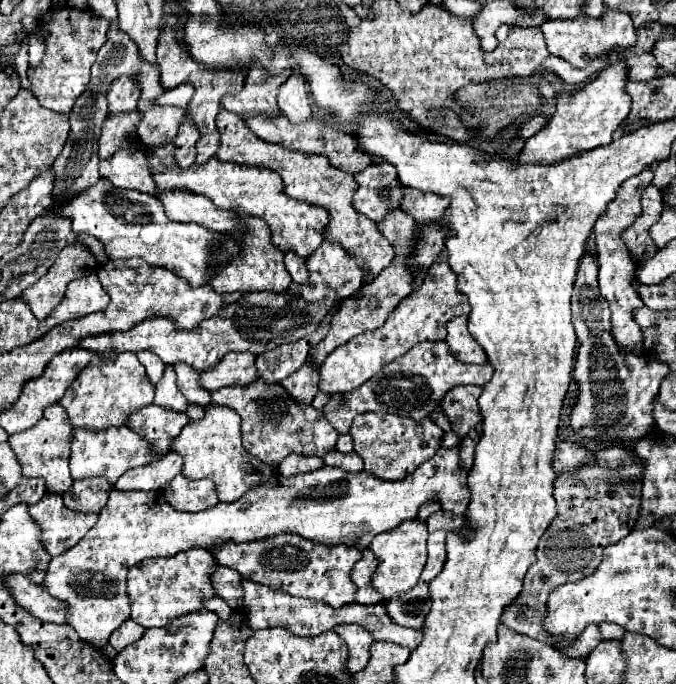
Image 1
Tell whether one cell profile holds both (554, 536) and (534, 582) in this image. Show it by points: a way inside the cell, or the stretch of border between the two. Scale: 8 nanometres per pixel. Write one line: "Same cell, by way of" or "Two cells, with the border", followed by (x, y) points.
Same cell, by way of (547, 562)

